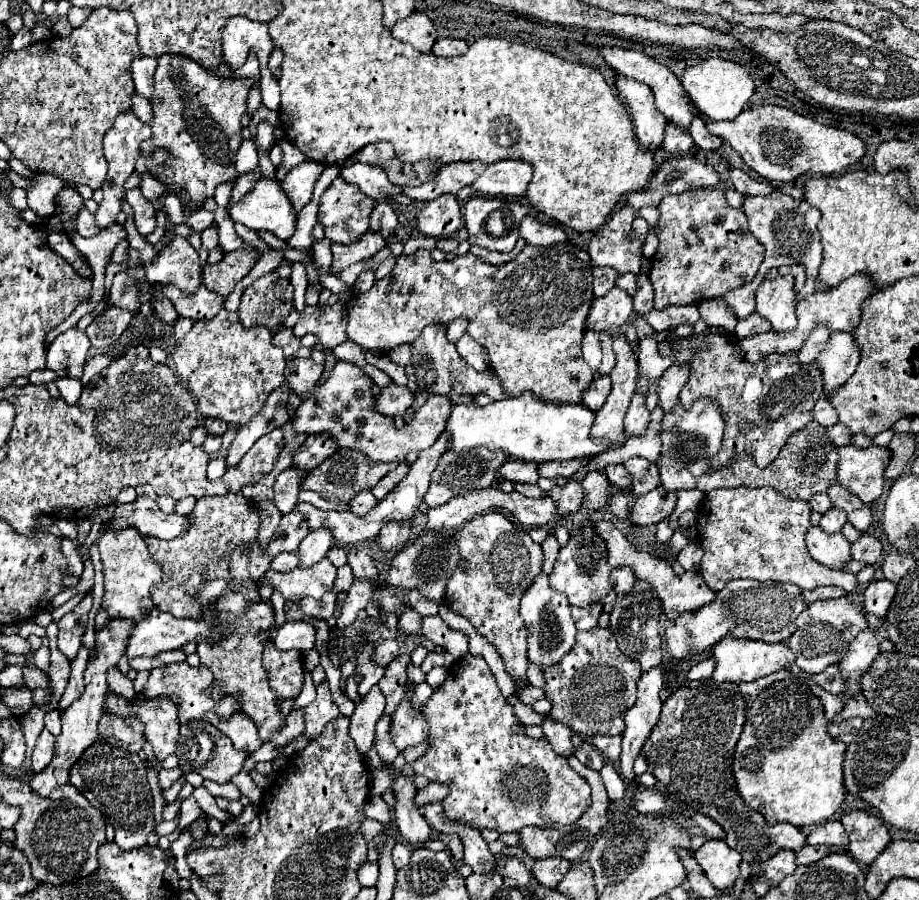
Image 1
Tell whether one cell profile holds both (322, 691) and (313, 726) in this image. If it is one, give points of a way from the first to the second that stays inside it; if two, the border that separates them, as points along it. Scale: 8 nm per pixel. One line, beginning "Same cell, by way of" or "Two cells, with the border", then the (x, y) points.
Same cell, by way of (319, 722)

